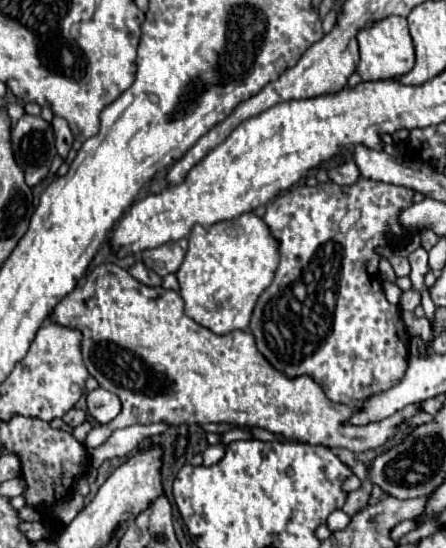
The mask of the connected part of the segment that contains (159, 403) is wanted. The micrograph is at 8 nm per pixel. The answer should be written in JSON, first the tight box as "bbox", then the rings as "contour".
{"bbox":[51,263,423,453],"contour":[[[115,263],[97,265],[85,279],[53,309],[51,319],[65,327],[77,327],[83,333],[83,361],[99,381],[99,385],[121,399],[121,413],[107,425],[97,425],[89,431],[85,445],[99,447],[115,429],[135,423],[149,425],[165,421],[173,427],[191,423],[229,423],[237,427],[263,427],[271,433],[283,435],[289,441],[325,445],[331,449],[349,449],[353,453],[373,451],[393,439],[399,431],[409,429],[409,419],[423,411],[419,405],[407,405],[399,413],[387,417],[387,421],[373,421],[371,425],[343,425],[355,407],[339,405],[323,393],[321,385],[313,377],[283,377],[279,369],[271,369],[267,359],[255,349],[255,337],[251,331],[231,331],[223,337],[211,333],[199,323],[191,321],[183,311],[183,299],[177,291],[163,287],[147,287],[135,281],[125,269]]]}

